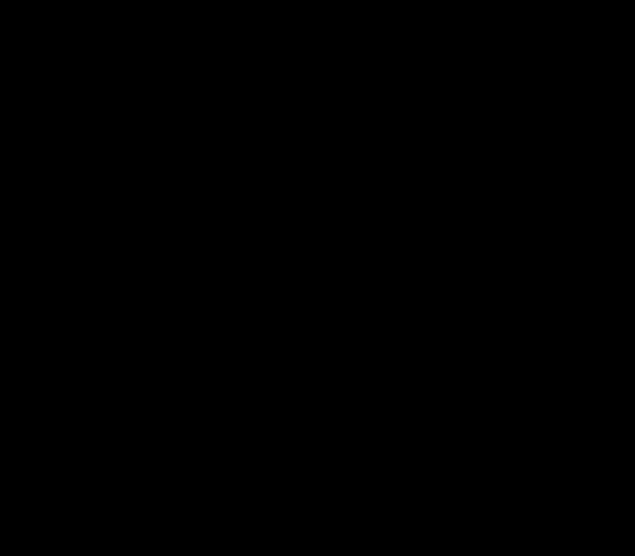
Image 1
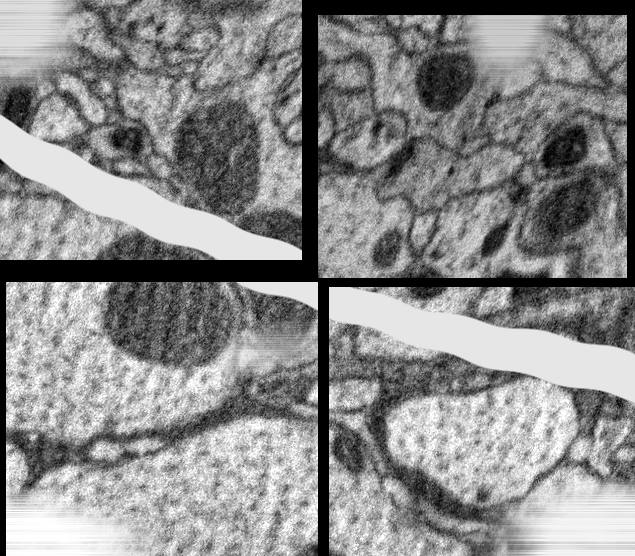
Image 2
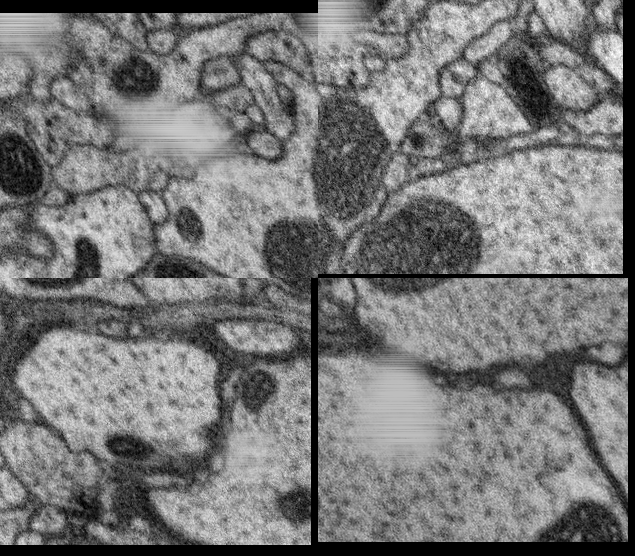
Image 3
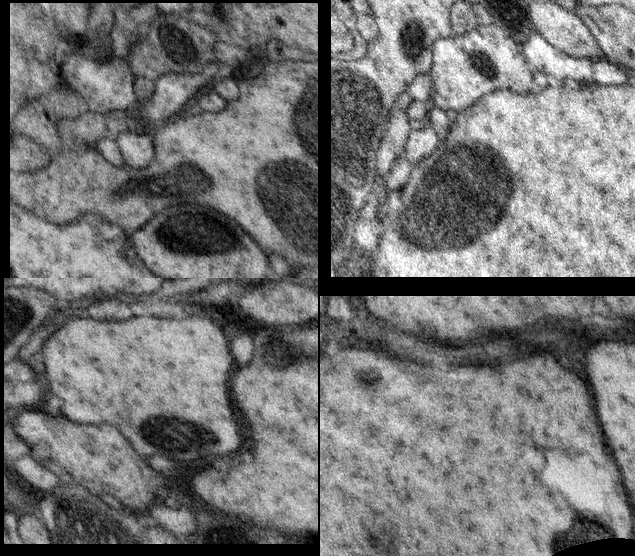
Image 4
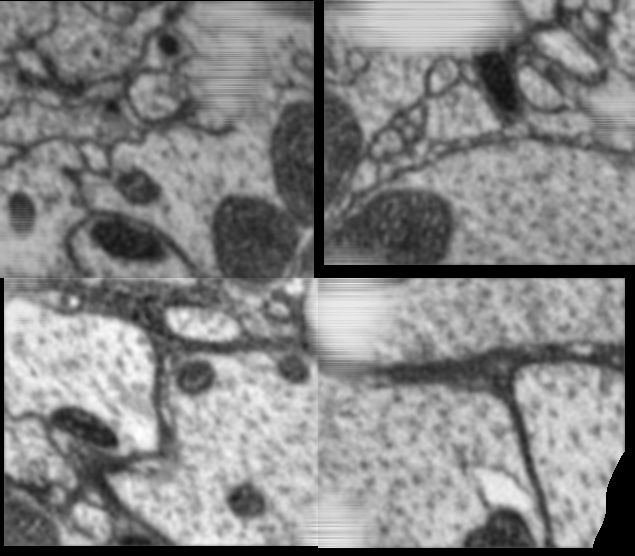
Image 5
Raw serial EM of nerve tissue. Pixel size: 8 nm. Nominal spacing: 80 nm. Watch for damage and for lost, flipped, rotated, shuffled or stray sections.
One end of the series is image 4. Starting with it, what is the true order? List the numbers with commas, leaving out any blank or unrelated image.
4, 5, 3, 2

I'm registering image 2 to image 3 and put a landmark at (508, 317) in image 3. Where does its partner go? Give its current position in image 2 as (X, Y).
(77, 392)

